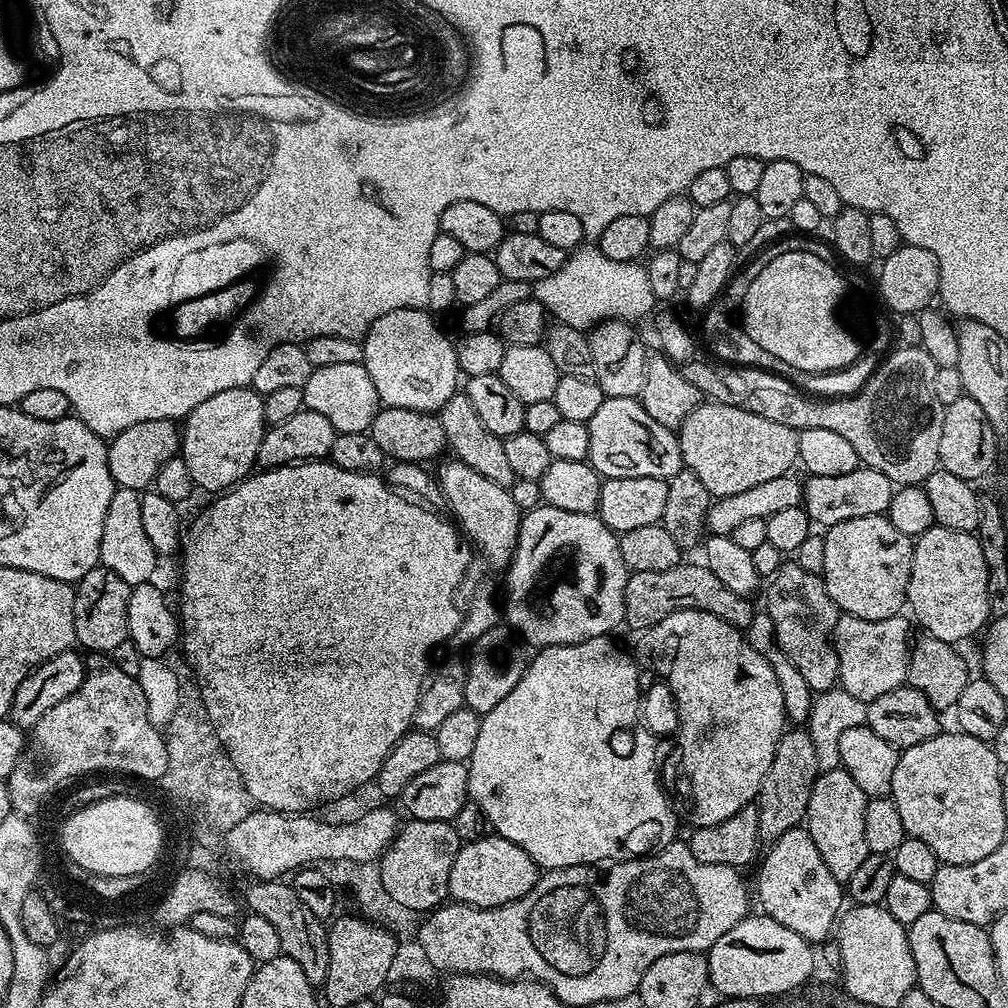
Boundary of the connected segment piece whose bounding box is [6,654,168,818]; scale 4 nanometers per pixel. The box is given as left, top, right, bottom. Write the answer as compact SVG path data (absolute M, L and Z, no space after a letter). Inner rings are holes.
M100 654L93 655L87 661L82 686L70 694L70 698L62 698L58 706L46 710L42 718L31 729L30 739L24 749L24 755L14 766L7 778L8 793L13 813L24 818L32 815L40 808L40 803L55 790L59 784L72 780L75 776L84 776L87 772L133 772L144 780L159 781L167 772L168 745L166 736L159 727L153 727L147 714L147 702L137 677L118 670Z

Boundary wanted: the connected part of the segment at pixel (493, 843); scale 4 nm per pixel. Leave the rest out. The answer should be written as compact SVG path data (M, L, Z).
M489 834L480 840L469 840L461 843L460 852L454 858L454 866L450 866L450 882L448 895L455 903L469 904L475 908L497 908L506 902L514 902L531 890L538 879L538 866L522 846L510 842L506 838Z

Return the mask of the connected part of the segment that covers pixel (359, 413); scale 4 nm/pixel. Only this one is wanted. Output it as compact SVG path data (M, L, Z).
M346 362L342 366L313 368L303 390L304 408L314 410L314 414L323 414L337 433L369 431L382 407L378 390L374 390L374 382L363 363Z

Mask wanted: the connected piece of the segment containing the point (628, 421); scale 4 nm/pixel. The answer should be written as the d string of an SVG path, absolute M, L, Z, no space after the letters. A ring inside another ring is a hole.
M607 397L602 406L594 413L594 418L588 420L590 430L590 450L588 451L588 463L592 469L604 480L614 478L658 478L659 480L671 480L674 474L682 470L684 459L680 453L680 442L677 433L671 428L662 426L662 422L654 422L650 414L641 406L636 398Z

